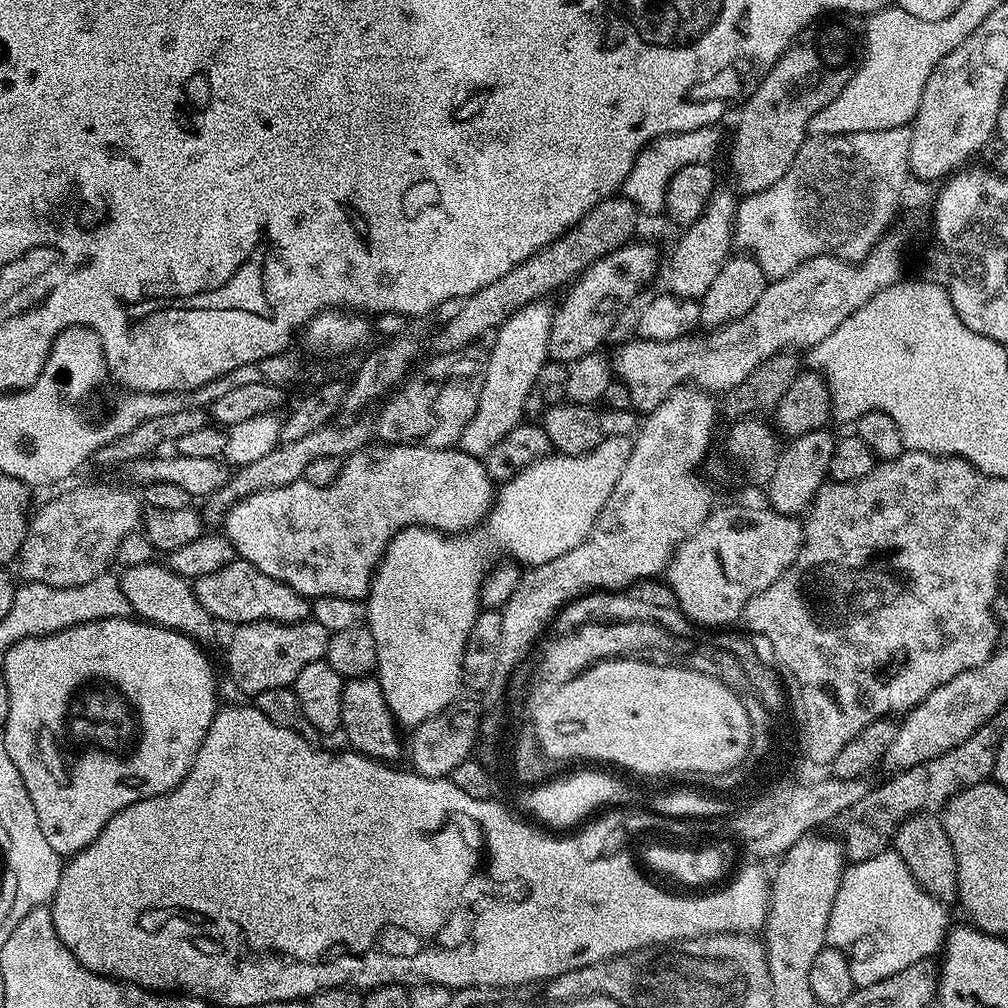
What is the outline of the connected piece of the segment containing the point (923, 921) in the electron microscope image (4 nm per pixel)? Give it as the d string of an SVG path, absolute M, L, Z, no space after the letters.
M889 850L882 854L878 854L869 860L849 863L847 867L845 867L844 877L840 883L840 889L834 898L834 910L830 914L827 943L831 945L831 947L834 947L838 949L838 951L846 954L846 958L850 962L850 974L852 975L853 981L871 982L873 980L881 980L882 978L890 978L890 974L898 974L898 970L906 970L906 966L914 966L914 962L918 962L919 960L926 960L935 957L937 953L943 949L945 939L950 931L948 912L949 909L945 907L945 905L938 903L933 896L926 894L926 890L922 890L922 886L918 886L918 882L914 878L914 874L910 874L910 870L906 866L906 862L902 862L902 858L897 854L897 852Z

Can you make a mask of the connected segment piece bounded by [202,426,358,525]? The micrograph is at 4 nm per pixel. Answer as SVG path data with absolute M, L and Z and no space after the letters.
M325 426L314 430L310 434L303 435L297 440L286 440L276 445L274 450L270 450L270 454L266 454L266 458L258 458L258 462L243 465L239 469L240 472L231 477L227 484L220 487L217 492L212 493L203 501L202 515L209 525L219 525L227 514L228 509L232 507L236 501L241 500L243 496L249 496L252 492L256 492L259 488L273 488L274 486L282 486L289 484L294 480L303 477L306 466L310 466L310 462L314 462L314 458L324 458L326 456L347 457L356 451L358 441L352 432L347 432L344 428L332 428L333 426Z

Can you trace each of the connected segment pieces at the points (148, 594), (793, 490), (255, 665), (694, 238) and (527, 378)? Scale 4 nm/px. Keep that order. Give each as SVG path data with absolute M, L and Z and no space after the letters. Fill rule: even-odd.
M159 562L144 563L127 568L122 572L120 581L131 611L147 623L174 628L184 635L193 637L196 643L209 646L208 644L218 636L217 628L219 627L216 621L198 602L193 585L167 565L160 564Z
M827 427L810 430L801 436L791 437L790 442L781 447L778 466L774 466L774 474L766 485L767 507L778 514L799 517L811 505L812 499L829 479L830 457L834 454L837 437L831 436L828 431Z
M311 618L297 624L255 620L249 624L237 624L231 632L232 637L228 640L228 676L252 698L262 690L292 688L305 666L325 659L330 635L326 626L318 626L318 622Z
M717 187L708 199L706 210L694 223L687 225L680 236L680 241L672 248L672 257L668 260L668 288L671 295L682 300L699 301L710 290L718 270L722 270L734 248L734 223L738 196L731 187ZM729 188L729 189L728 189ZM732 248L732 249L731 249Z
M533 302L512 313L495 329L496 341L493 342L492 349L486 352L478 410L460 435L458 447L461 452L469 452L471 456L481 458L487 456L494 442L501 440L516 424L525 419L526 394L530 394L534 378L538 378L548 360L552 314L553 309L547 308L544 302Z

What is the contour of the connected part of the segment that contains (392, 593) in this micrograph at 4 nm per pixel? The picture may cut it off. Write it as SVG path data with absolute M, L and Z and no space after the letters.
M604 436L600 443L595 444L591 450L578 454L577 456L549 454L540 457L538 460L533 460L531 464L524 465L515 476L503 481L503 483L499 485L498 491L495 493L492 501L492 507L488 510L486 523L483 526L476 526L471 530L465 530L455 534L437 532L434 528L413 526L401 530L401 532L388 543L388 548L384 552L382 559L380 559L380 564L376 567L376 574L372 577L372 586L369 588L366 597L366 627L370 634L373 635L374 646L377 650L374 675L376 679L379 680L382 686L382 694L390 706L392 716L401 729L411 730L417 728L419 724L426 722L426 718L434 718L434 714L438 714L438 710L450 706L450 702L461 695L464 682L464 675L462 674L462 654L466 646L466 638L470 634L470 630L476 621L476 615L482 611L480 585L483 584L486 575L484 556L490 555L491 552L504 551L509 552L509 554L512 555L509 557L521 565L535 566L558 558L558 554L566 554L566 550L574 550L574 546L578 546L578 542L582 542L586 538L586 534L590 534L590 530L594 526L598 514L606 506L606 502L614 490L614 482L618 482L618 474L622 474L626 462L630 458L630 454L632 453L632 441L632 436Z

